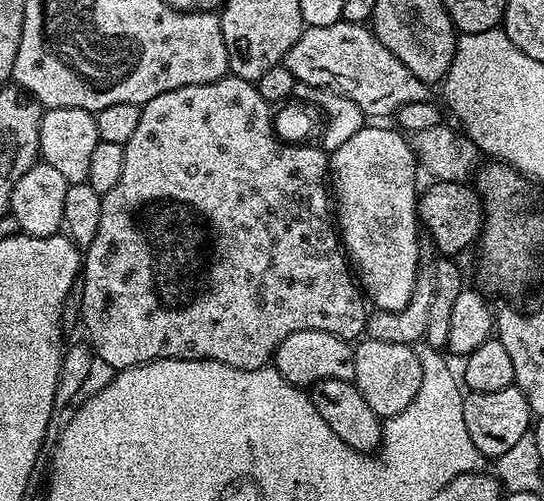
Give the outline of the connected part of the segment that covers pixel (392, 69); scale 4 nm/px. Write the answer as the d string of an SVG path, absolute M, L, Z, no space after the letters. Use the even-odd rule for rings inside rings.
M343 20L325 26L309 26L300 39L290 48L283 65L294 72L297 82L314 88L326 88L338 92L338 96L350 96L358 108L372 120L388 120L406 104L429 101L429 83L423 82L381 44L367 25Z

